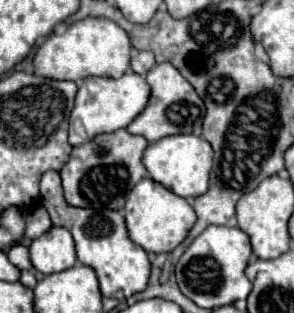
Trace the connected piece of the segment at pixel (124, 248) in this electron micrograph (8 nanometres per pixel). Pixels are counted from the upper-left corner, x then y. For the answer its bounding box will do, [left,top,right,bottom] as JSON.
[37,171,151,297]

